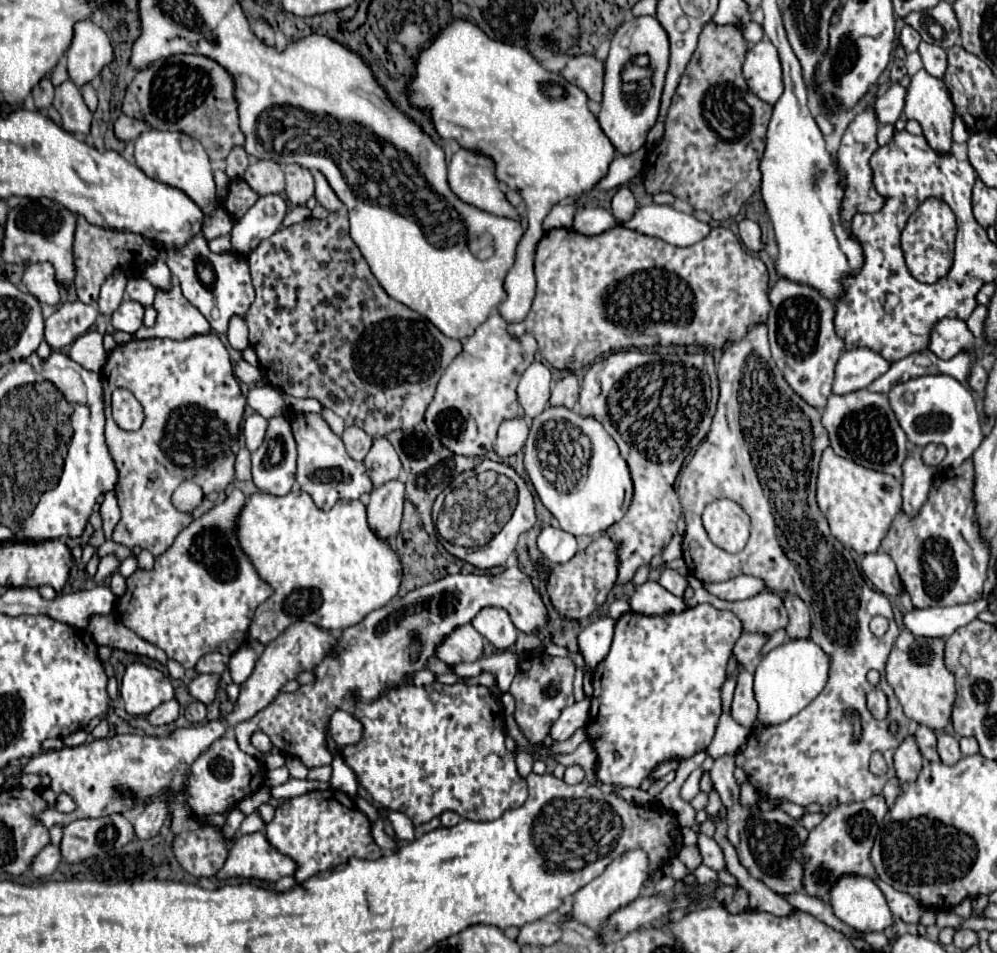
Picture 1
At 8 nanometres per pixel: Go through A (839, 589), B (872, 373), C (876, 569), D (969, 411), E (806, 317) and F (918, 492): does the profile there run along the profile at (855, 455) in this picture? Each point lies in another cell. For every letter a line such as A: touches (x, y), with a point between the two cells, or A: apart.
A: touches (824, 428)
B: touches (849, 392)
C: apart
D: touches (897, 420)
E: touches (826, 402)
F: touches (904, 461)

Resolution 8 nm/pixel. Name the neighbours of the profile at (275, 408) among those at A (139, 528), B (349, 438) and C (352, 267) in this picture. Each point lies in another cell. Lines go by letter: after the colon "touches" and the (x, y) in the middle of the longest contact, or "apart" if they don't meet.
A: touches (245, 400)
B: apart
C: touches (275, 387)

